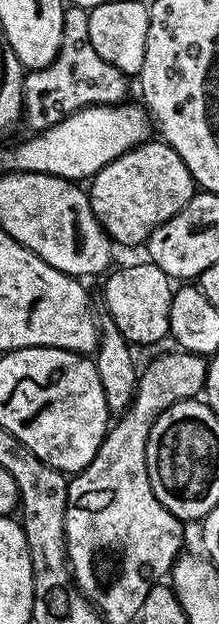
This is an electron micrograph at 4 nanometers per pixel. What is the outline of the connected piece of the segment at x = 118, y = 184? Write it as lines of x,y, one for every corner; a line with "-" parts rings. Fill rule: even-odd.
146,142
124,152
91,178
87,191
91,210
110,241
144,245
167,218
179,214
195,194
193,175
170,144

